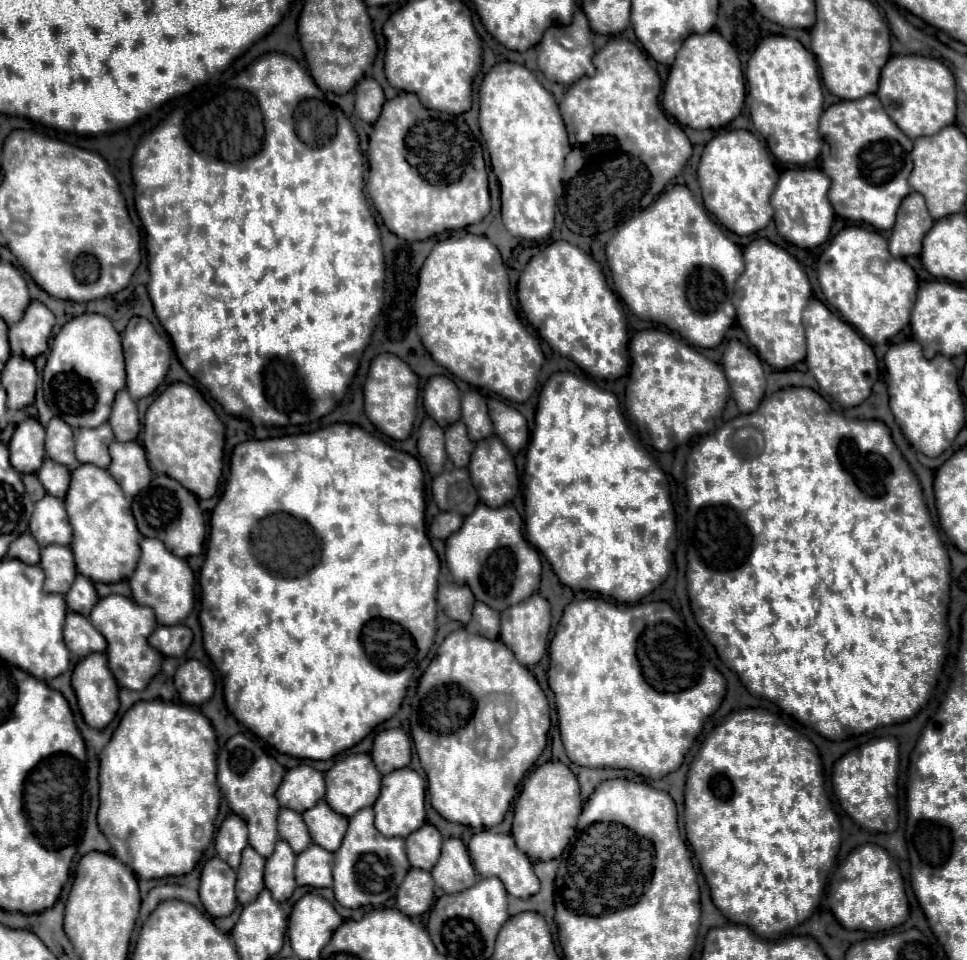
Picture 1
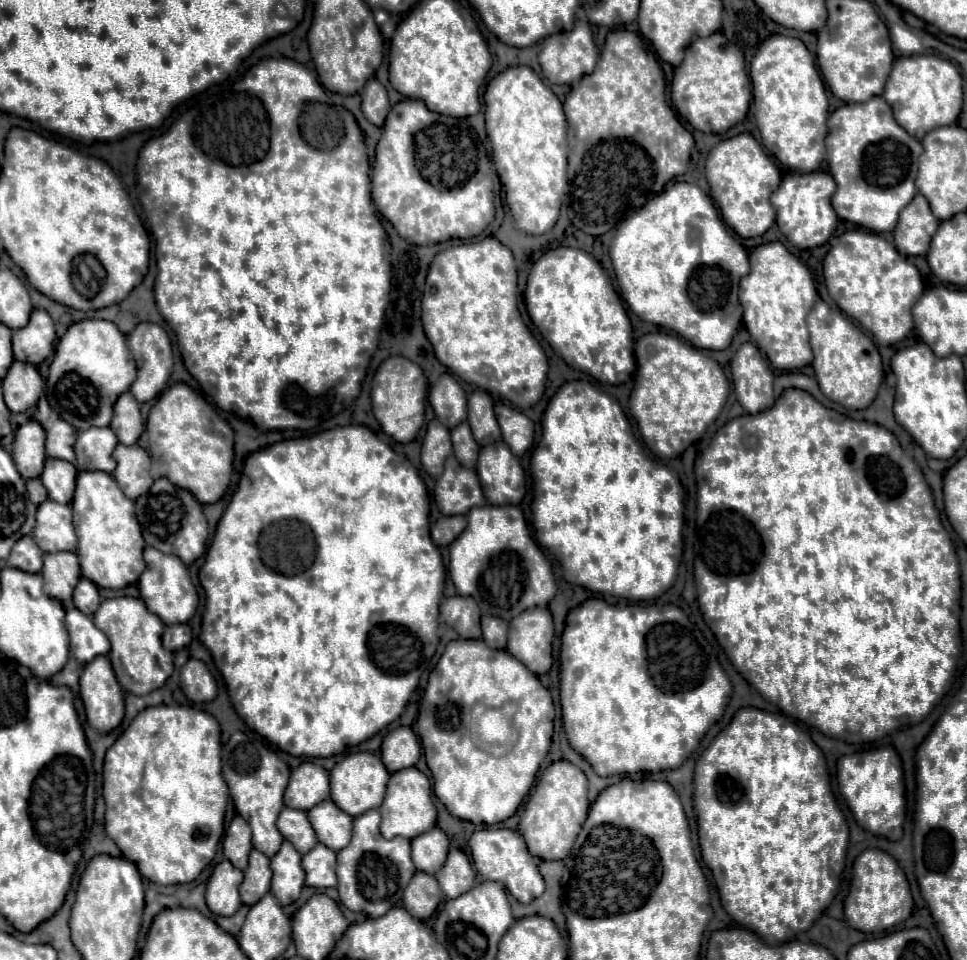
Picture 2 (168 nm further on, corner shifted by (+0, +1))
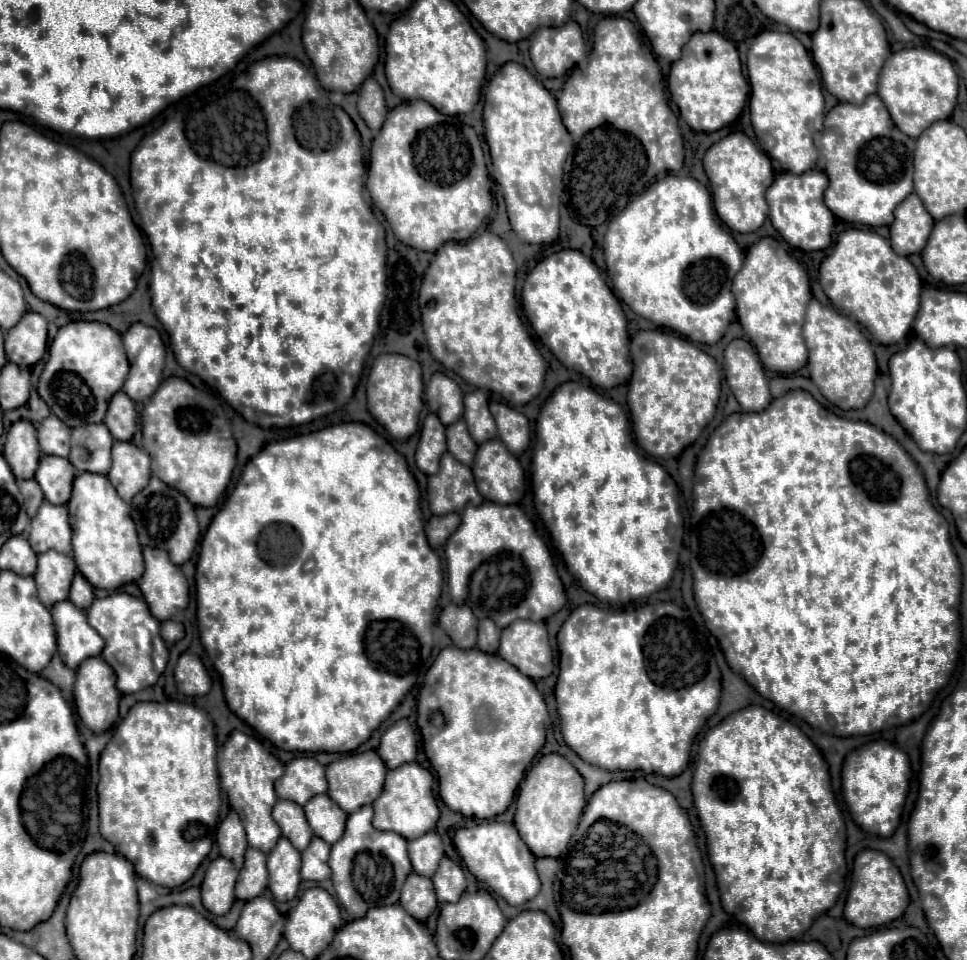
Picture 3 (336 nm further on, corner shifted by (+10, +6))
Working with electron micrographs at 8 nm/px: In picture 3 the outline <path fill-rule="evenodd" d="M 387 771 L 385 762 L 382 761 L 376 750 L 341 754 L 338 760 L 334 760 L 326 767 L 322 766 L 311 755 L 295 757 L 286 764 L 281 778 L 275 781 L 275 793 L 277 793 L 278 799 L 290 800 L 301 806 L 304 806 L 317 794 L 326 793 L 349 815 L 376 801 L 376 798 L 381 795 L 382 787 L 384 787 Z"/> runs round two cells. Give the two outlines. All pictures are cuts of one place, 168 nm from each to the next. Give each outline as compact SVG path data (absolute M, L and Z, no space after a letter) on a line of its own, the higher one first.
M376 750L341 754L338 760L334 760L326 766L328 783L328 792L326 794L344 812L347 812L348 815L352 814L365 805L372 805L372 802L376 801L376 798L381 795L387 771L388 768L385 762L382 761Z
M313 756L295 757L286 764L284 774L275 781L278 799L290 800L304 806L317 794L328 792L326 767Z

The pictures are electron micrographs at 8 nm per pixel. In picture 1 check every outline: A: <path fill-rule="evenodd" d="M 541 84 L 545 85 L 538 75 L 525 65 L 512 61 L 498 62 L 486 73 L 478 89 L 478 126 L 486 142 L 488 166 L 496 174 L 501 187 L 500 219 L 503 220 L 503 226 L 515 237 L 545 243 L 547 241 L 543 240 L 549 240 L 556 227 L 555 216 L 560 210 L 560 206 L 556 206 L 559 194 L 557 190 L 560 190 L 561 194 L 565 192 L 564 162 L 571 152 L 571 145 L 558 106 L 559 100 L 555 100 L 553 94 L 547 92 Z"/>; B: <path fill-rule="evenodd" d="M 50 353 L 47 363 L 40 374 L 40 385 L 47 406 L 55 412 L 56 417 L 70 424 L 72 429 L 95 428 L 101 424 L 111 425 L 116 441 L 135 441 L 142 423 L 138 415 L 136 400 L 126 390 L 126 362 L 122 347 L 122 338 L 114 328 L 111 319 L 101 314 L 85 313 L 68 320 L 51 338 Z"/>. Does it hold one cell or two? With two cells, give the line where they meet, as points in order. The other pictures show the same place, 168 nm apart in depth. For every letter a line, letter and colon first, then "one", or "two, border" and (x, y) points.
A: one
B: two, border (125, 389), (121, 389), (114, 396), (108, 422)

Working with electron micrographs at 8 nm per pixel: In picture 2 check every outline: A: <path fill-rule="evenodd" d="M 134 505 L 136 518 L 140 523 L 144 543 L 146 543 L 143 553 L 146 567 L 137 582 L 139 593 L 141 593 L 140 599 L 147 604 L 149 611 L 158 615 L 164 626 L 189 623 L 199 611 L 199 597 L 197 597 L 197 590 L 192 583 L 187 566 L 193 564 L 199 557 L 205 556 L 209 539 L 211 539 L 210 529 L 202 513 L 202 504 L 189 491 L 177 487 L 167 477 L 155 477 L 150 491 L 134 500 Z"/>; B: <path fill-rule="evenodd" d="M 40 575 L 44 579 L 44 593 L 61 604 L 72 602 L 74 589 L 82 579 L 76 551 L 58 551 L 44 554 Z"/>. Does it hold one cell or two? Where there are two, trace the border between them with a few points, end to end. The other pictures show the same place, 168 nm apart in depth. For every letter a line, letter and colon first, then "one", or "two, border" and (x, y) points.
A: two, border (146, 546), (153, 546), (163, 552), (175, 554), (186, 566)
B: one

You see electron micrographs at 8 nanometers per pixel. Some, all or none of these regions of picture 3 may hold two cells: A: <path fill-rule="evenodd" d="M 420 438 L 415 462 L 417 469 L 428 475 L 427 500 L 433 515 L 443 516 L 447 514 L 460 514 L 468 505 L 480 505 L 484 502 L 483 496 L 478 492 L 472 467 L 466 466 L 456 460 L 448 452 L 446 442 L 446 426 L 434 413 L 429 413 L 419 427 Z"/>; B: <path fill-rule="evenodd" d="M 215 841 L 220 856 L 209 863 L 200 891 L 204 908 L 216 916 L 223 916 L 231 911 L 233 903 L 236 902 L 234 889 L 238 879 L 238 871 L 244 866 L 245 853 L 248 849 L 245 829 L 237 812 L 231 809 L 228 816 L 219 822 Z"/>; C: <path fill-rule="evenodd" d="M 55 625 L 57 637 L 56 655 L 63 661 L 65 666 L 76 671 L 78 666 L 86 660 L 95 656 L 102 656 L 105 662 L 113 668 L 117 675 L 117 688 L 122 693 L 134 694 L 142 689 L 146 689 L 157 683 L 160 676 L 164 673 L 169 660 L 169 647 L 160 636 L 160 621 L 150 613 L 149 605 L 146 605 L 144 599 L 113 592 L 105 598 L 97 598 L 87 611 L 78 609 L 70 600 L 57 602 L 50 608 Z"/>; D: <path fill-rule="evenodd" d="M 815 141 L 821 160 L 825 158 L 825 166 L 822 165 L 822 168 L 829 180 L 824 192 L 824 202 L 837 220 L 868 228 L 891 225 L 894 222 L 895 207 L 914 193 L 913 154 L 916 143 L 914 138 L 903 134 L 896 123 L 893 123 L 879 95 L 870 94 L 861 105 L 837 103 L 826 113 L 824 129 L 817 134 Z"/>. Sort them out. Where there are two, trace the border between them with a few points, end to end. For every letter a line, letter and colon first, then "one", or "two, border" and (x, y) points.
A: two, border (447, 451), (439, 458), (437, 471), (428, 475)
B: two, border (220, 856), (226, 857), (237, 871)
C: two, border (86, 611), (88, 623), (105, 640), (105, 645), (100, 655)
D: one

